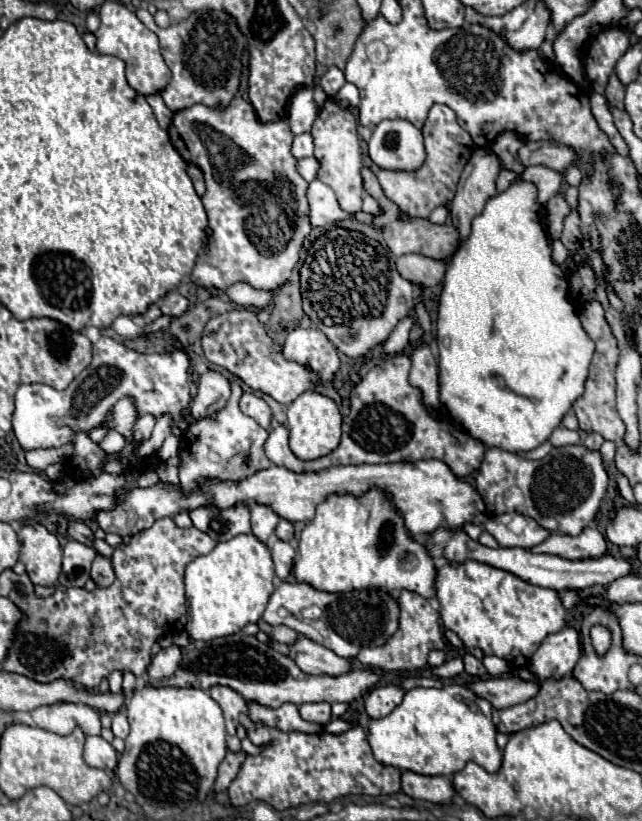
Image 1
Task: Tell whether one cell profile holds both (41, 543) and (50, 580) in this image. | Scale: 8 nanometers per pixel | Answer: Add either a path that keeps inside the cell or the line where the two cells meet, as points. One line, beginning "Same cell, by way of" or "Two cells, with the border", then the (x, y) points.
Same cell, by way of (41, 563)

